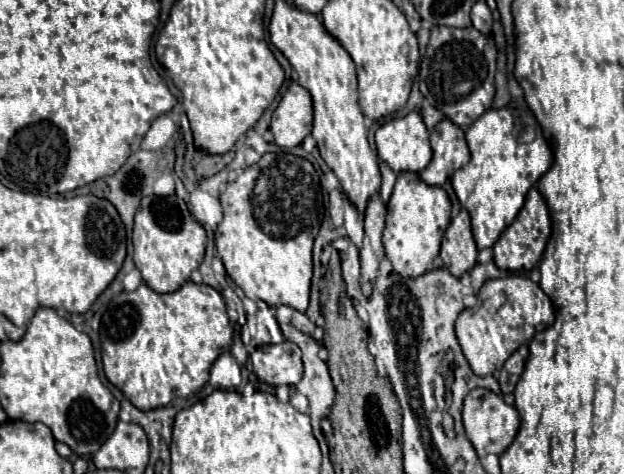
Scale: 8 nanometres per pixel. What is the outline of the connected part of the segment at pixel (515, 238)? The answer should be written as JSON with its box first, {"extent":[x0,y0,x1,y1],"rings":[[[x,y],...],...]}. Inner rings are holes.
{"extent":[493,187,551,271],"rings":[[[531,187],[525,199],[523,209],[515,217],[515,221],[505,229],[505,233],[499,237],[499,241],[493,247],[495,253],[495,265],[503,271],[531,271],[539,261],[545,251],[545,243],[549,241],[551,235],[551,219],[549,219],[549,209],[545,207],[545,199],[541,193]]]}

